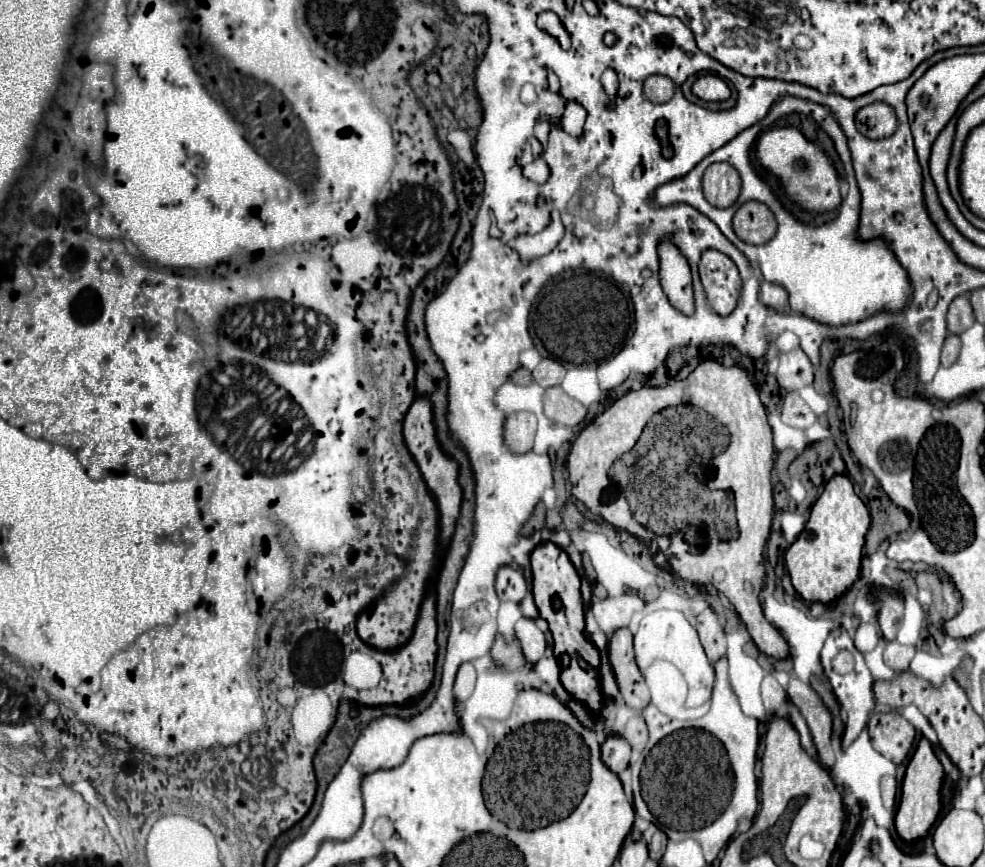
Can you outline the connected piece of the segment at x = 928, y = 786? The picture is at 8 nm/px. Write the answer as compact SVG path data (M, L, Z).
M926 737L920 739L908 767L906 767L906 775L904 775L904 783L902 783L902 795L900 795L900 805L896 811L896 833L902 841L910 843L916 839L926 837L926 833L930 831L930 827L934 825L940 809L942 809L942 783L944 783L944 767L938 761L930 741Z

